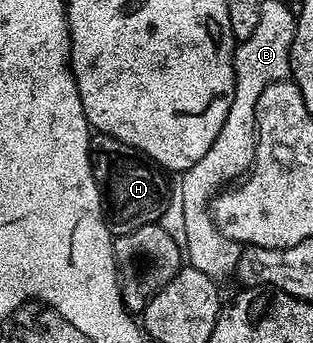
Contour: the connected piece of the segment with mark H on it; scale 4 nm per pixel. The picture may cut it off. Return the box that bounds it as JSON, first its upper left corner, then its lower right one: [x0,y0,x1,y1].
[91,134,173,236]

